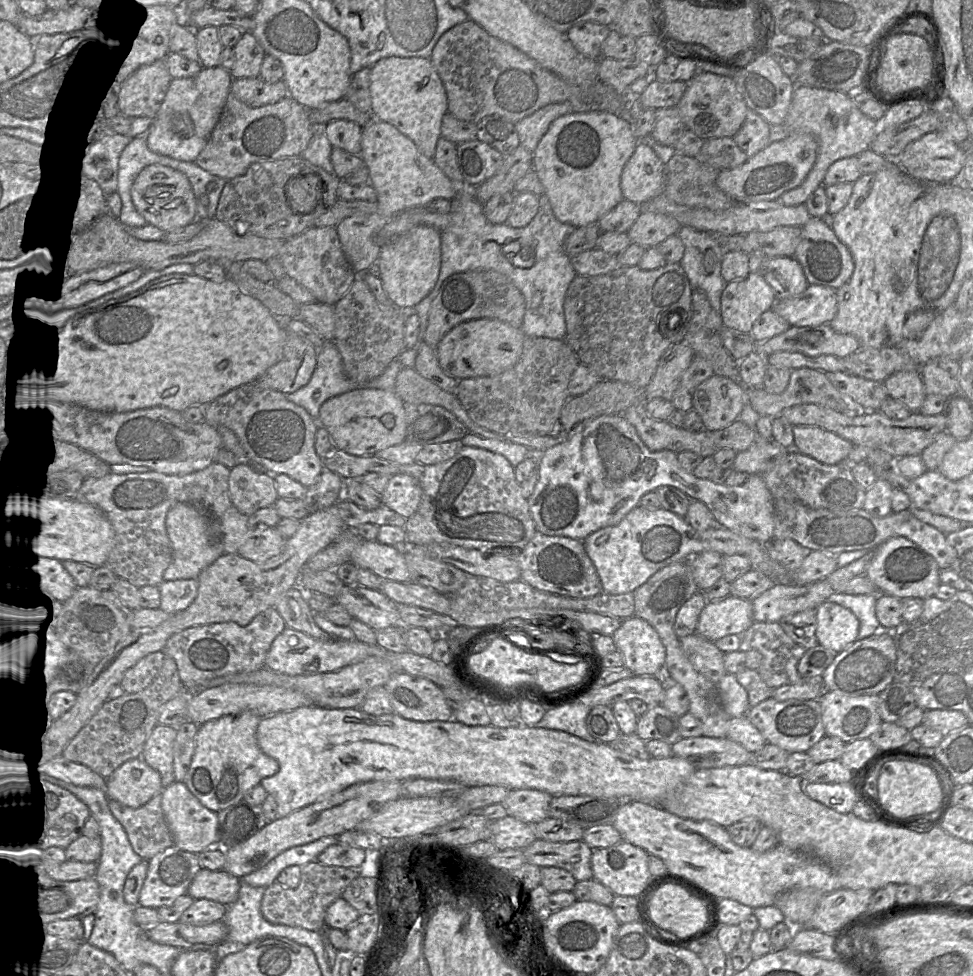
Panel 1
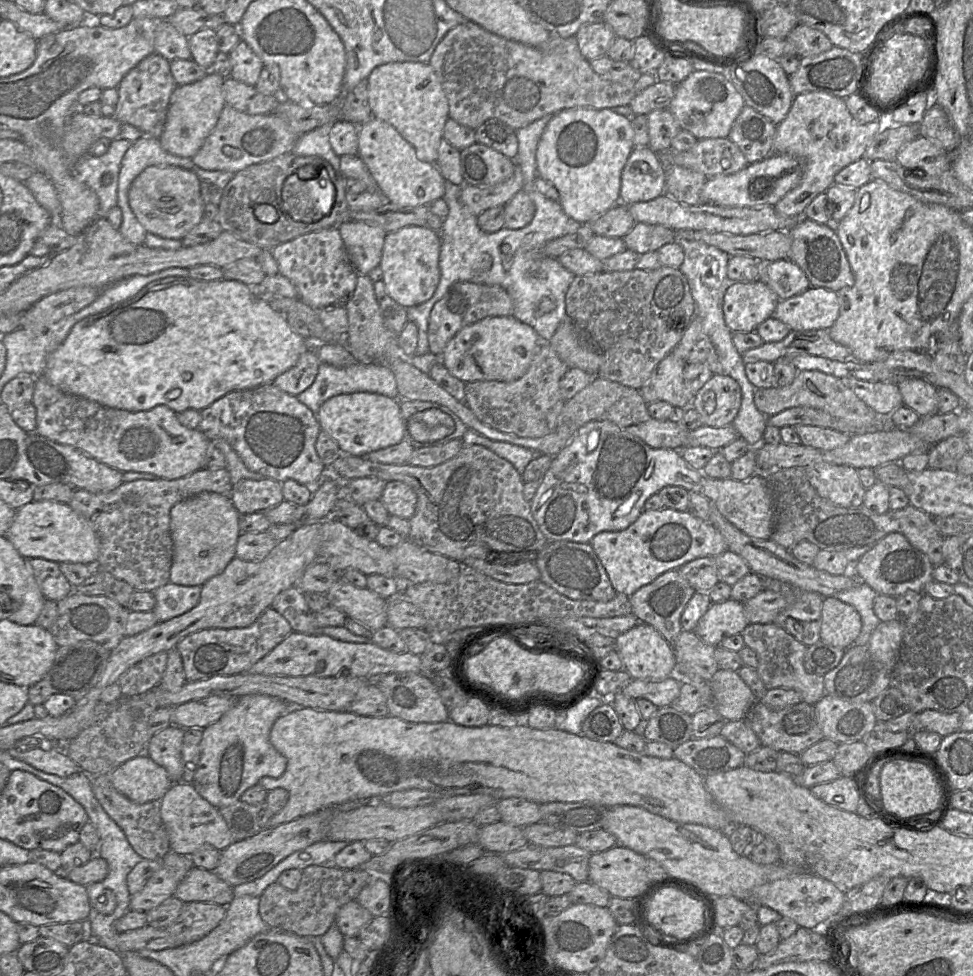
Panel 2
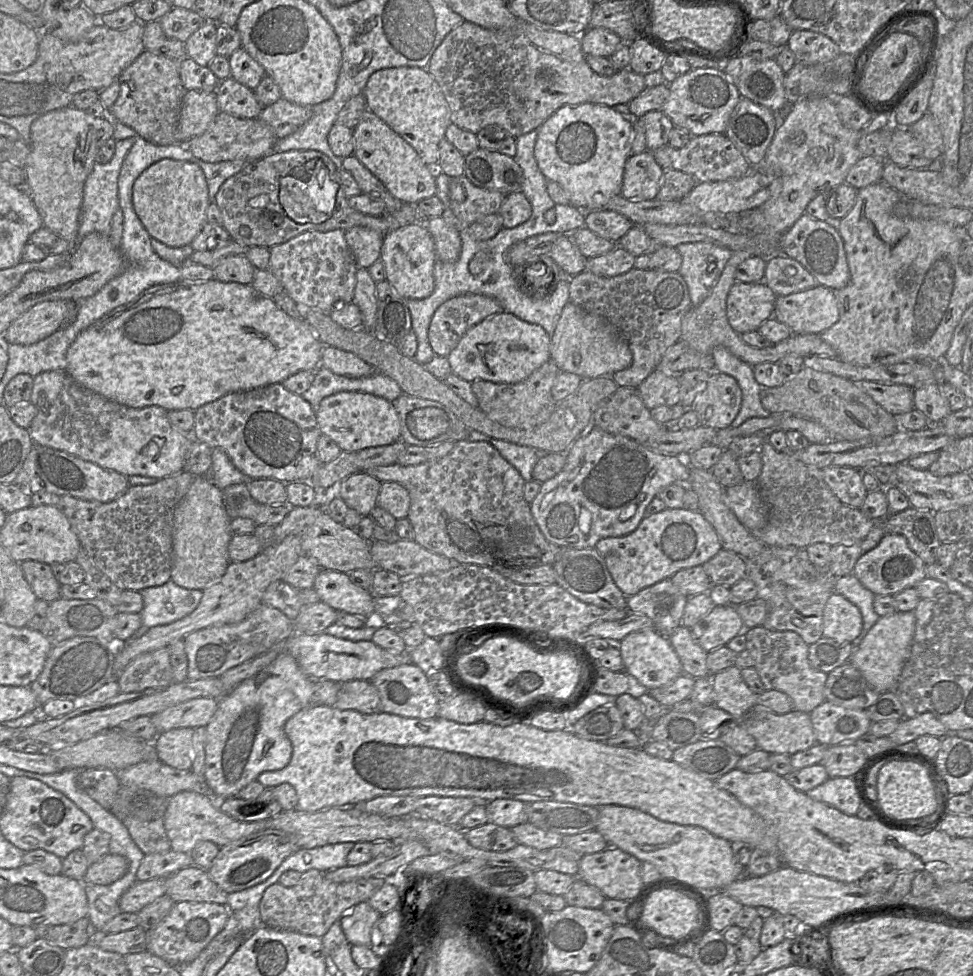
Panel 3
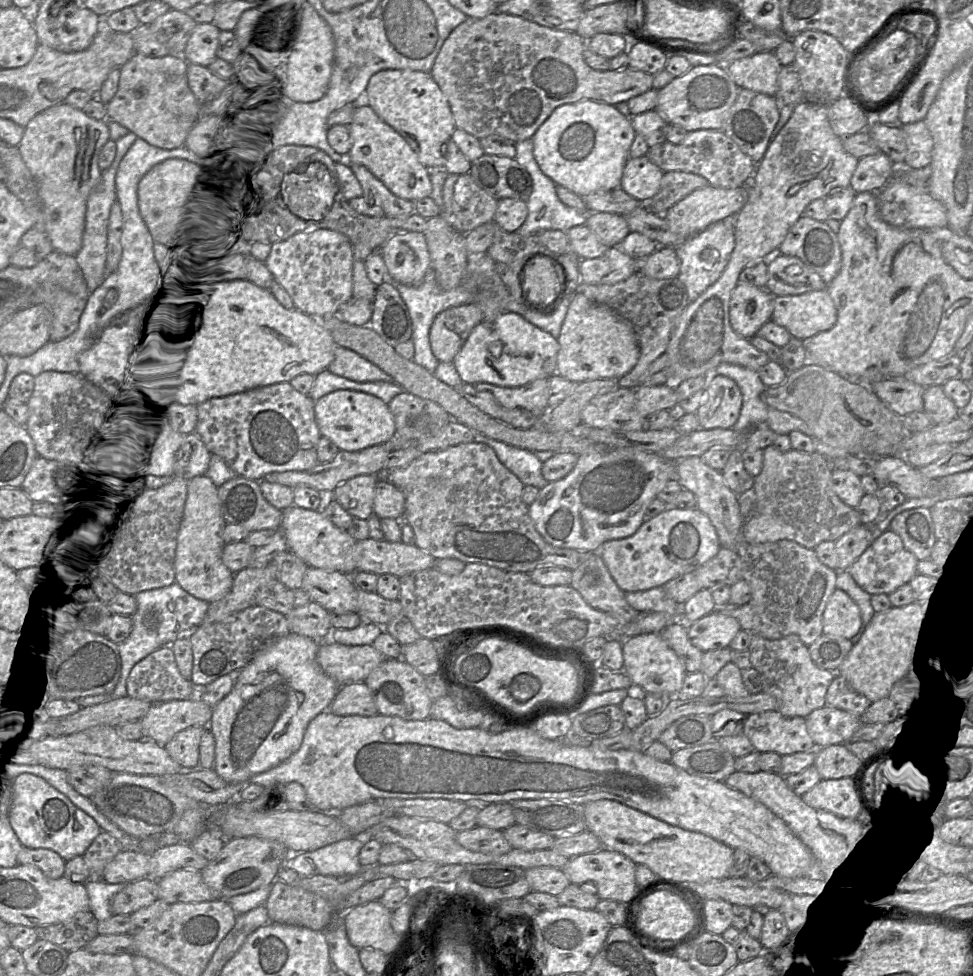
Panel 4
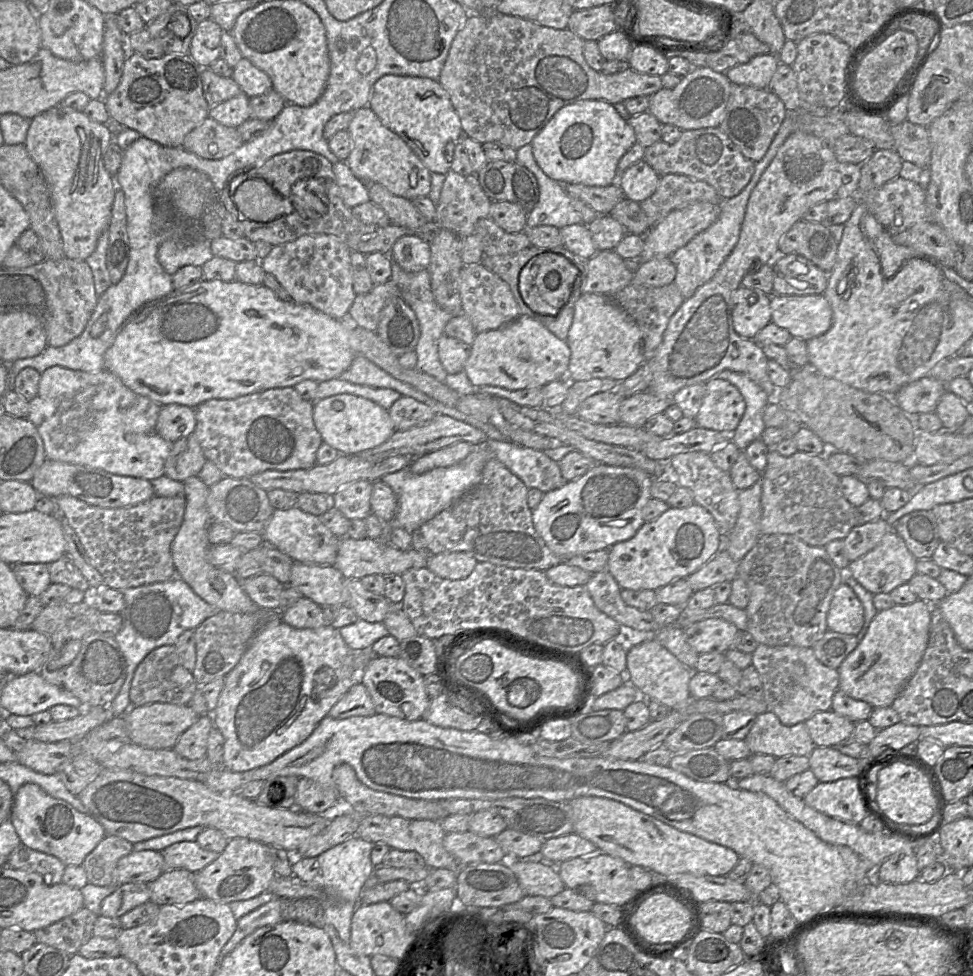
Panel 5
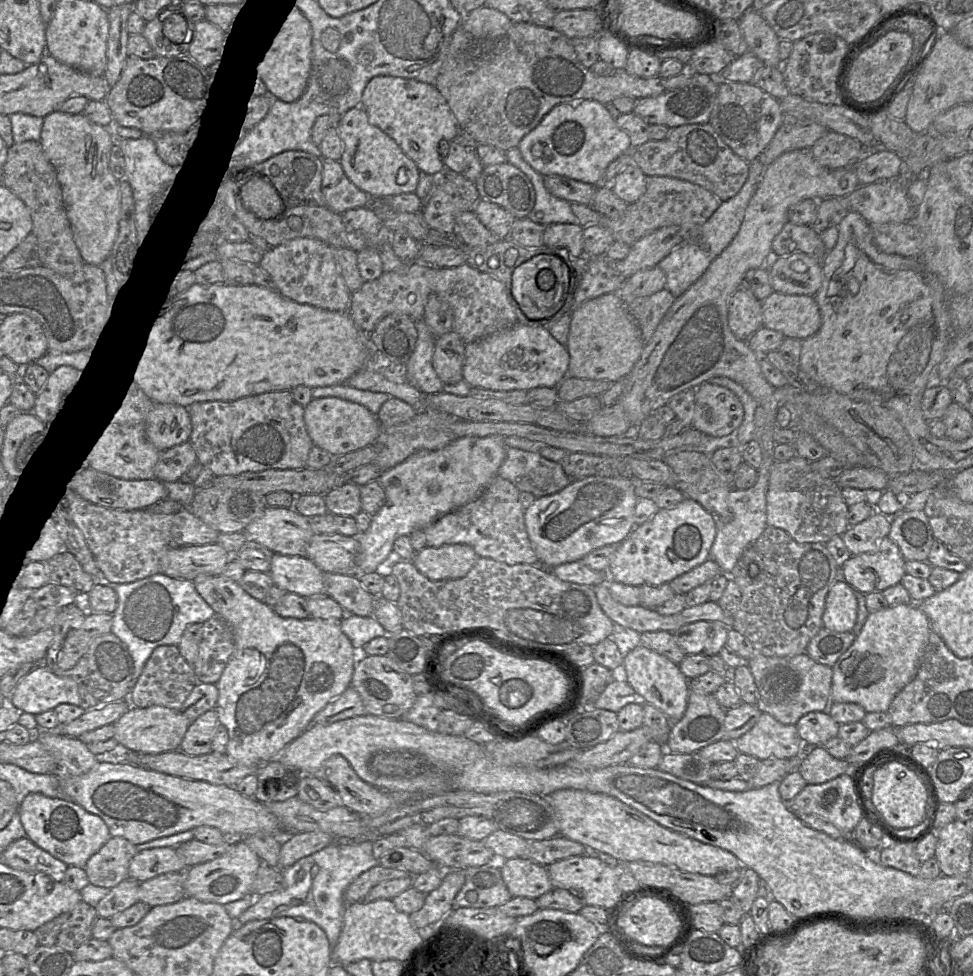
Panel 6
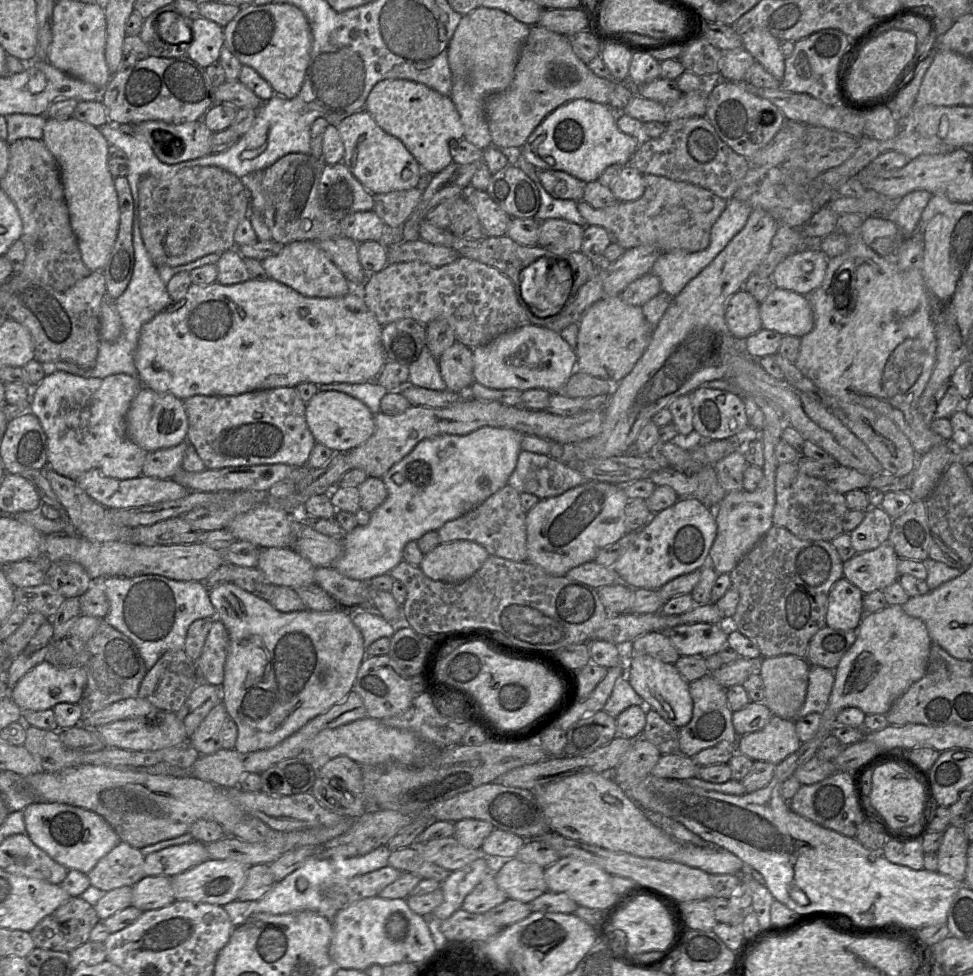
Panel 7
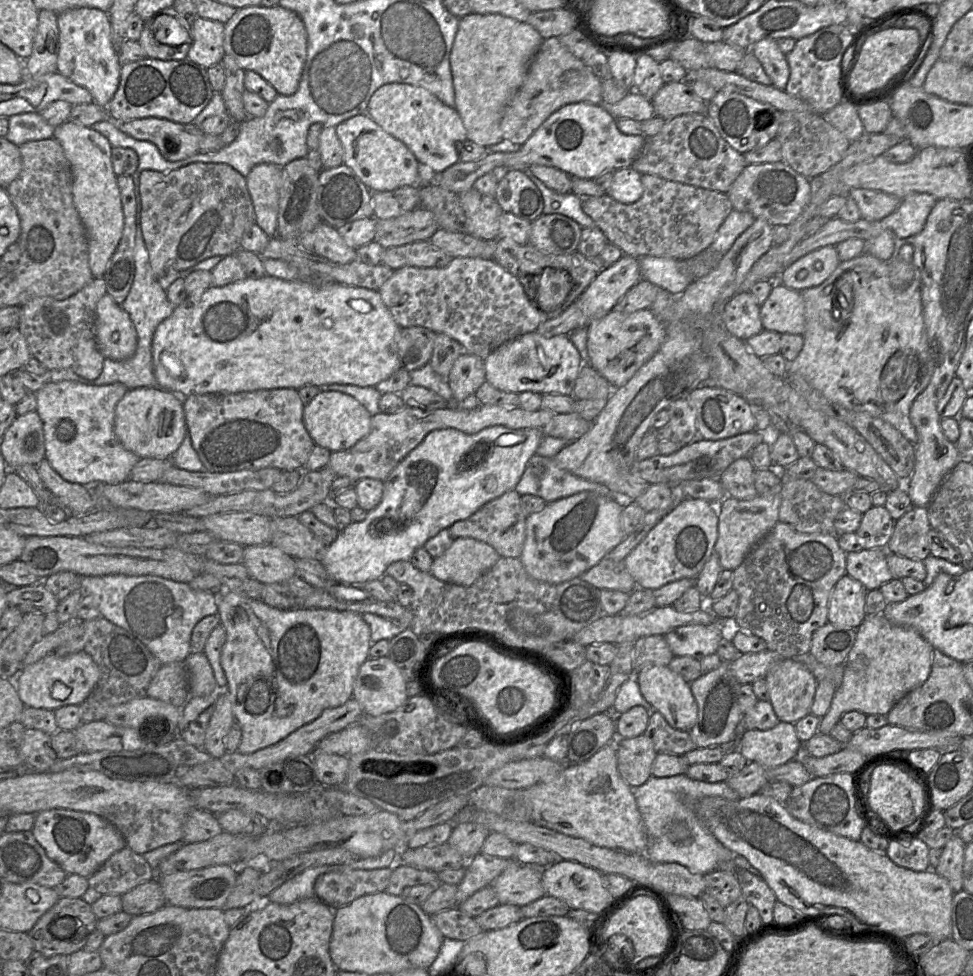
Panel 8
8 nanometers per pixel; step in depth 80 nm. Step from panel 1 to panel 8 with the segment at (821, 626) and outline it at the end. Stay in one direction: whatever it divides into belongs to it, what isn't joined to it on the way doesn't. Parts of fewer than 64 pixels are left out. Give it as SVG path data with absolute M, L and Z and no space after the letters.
M849 575L841 577L834 586L828 607L828 622L857 629L866 618L865 602L868 590Z

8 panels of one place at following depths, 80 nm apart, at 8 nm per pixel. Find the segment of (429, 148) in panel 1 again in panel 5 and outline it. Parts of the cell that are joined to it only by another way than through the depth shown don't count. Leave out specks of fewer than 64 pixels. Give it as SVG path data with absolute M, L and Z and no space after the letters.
M384 75L373 84L368 107L384 126L405 141L431 173L445 175L450 171L450 163L444 156L444 147L448 142L460 141L463 131L449 95L438 80Z

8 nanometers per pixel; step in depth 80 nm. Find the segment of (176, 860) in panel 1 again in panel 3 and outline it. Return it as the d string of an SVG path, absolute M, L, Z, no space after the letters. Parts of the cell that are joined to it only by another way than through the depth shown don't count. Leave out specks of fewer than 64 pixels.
M154 878L137 882L120 899L121 912L138 913L145 906L166 894L167 878Z

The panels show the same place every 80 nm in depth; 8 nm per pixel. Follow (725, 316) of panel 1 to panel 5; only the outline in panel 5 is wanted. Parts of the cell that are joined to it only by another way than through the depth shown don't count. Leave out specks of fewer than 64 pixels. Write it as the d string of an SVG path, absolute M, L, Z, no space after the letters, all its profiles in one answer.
M740 286L732 294L732 325L744 339L754 340L757 333L771 322L770 295Z

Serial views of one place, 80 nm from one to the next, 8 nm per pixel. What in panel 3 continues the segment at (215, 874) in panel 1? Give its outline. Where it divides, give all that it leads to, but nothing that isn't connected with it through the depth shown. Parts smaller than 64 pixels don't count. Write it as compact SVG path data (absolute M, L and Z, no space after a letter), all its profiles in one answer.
M197 866L179 870L167 878L166 894L175 902L212 902L226 905L229 893Z

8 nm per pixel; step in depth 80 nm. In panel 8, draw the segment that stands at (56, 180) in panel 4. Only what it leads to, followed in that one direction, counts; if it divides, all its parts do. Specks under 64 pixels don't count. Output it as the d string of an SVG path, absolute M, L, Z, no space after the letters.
M67 120L55 127L53 137L61 144L73 174L73 202L88 239L89 268L94 278L103 278L122 237L124 217L120 190L111 162L112 146L93 129Z

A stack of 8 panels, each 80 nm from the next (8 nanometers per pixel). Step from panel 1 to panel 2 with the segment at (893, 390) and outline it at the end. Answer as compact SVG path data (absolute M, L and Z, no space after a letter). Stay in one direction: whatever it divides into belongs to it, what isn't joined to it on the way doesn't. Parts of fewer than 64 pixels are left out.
M908 377L895 381L903 398L903 405L915 411L920 417L938 414L938 388L930 382Z

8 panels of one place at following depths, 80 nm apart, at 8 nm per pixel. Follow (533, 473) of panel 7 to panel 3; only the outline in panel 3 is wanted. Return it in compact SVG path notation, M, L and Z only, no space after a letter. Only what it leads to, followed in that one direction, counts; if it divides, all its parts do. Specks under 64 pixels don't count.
M467 429L467 431L467 440L489 443L519 472L525 482L533 480L532 472L538 460L535 449L504 440L494 439L476 430Z

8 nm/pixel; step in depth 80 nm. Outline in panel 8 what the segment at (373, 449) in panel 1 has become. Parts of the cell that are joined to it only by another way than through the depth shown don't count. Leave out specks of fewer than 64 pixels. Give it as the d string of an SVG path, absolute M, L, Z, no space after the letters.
M320 391L304 407L303 423L314 444L330 452L345 451L365 438L371 430L372 416L354 397L337 391Z

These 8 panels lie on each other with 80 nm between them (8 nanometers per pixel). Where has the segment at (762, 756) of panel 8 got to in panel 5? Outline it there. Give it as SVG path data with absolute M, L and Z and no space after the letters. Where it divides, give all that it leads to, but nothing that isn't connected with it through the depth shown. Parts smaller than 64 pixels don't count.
M769 711L756 716L744 741L752 754L767 754L775 758L809 756L815 748L805 722L786 726Z

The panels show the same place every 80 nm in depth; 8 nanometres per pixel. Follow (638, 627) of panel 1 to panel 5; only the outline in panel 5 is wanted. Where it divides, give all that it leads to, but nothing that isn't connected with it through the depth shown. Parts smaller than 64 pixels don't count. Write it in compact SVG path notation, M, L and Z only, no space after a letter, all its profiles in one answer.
M656 639L633 646L627 652L626 677L647 699L656 700L669 709L681 708L690 699L689 681L692 671L687 669L673 654Z

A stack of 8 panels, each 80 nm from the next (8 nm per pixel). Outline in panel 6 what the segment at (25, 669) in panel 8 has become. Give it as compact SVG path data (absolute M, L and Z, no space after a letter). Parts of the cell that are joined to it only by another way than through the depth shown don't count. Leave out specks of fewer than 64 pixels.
M43 663L35 666L15 686L10 699L21 712L34 716L68 703L80 706L77 683L70 677L55 675Z

